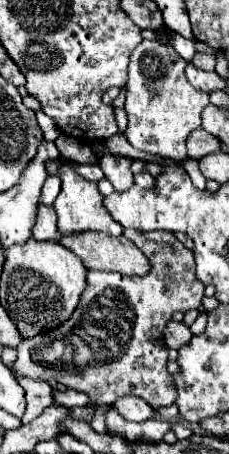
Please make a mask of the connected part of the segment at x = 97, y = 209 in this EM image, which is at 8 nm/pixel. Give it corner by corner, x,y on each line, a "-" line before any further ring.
62,161
58,167
58,177
62,181
62,191
58,199
54,201
54,209
58,213
58,231
60,235
70,235
70,233
80,233
80,231
106,231
110,235
122,235
122,225
102,209
102,195
98,193
96,183
86,181
82,175
76,173
74,165
70,161

